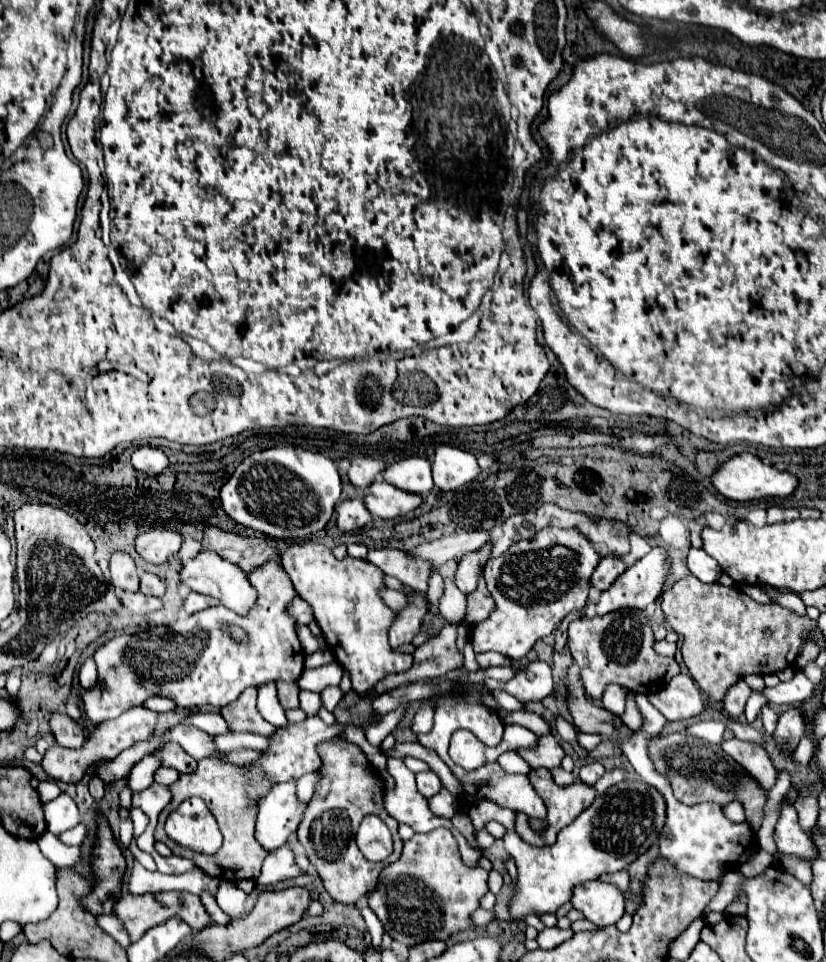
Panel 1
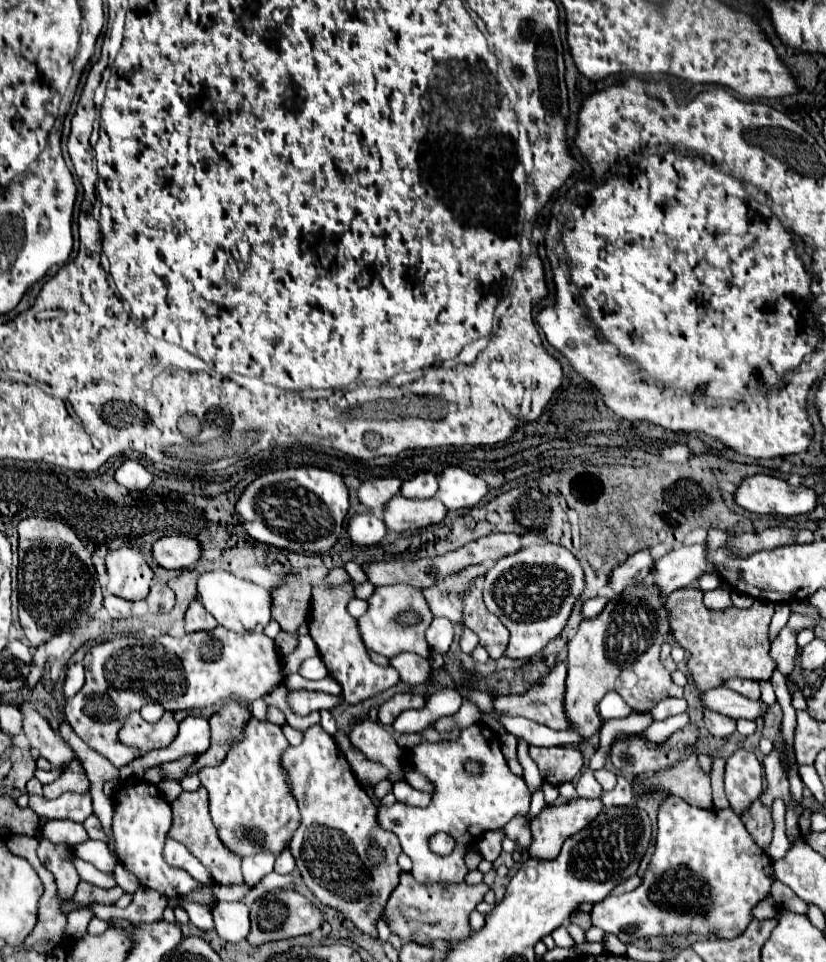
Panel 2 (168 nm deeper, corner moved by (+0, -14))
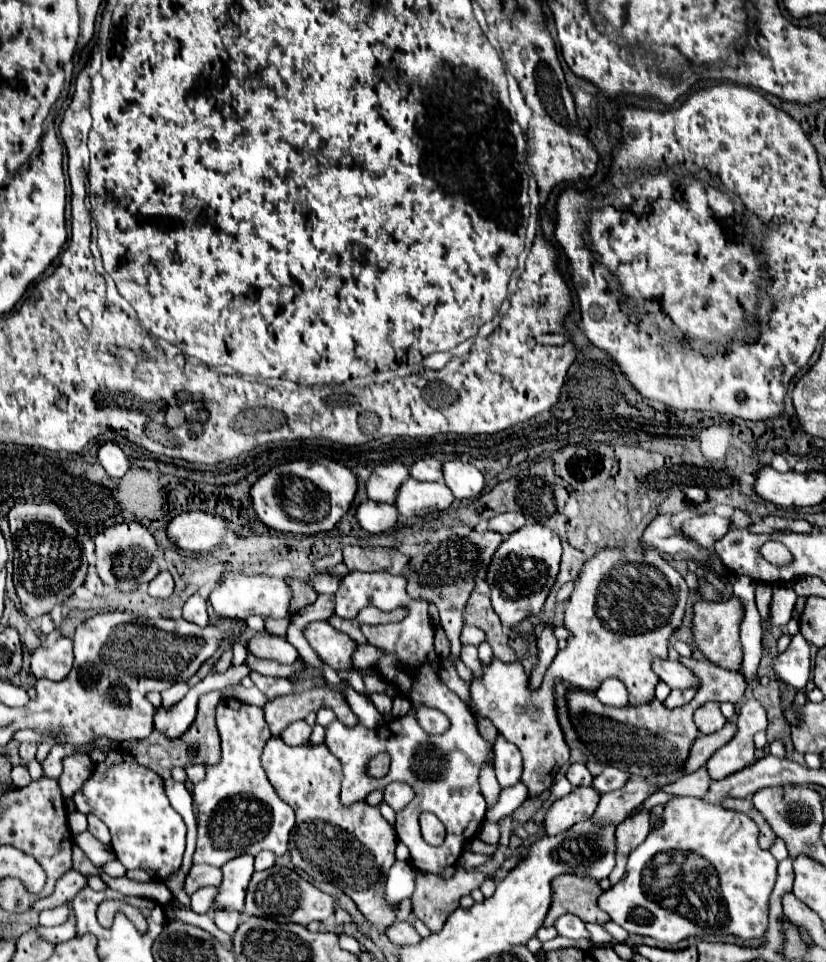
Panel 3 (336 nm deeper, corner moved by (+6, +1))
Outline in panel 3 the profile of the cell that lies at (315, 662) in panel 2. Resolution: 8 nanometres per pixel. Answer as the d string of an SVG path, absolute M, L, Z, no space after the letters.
M255 634L253 638L247 640L247 650L255 654L257 658L267 658L267 660L277 660L279 664L293 664L297 660L297 650L291 646L285 638L281 636L265 636L265 634Z

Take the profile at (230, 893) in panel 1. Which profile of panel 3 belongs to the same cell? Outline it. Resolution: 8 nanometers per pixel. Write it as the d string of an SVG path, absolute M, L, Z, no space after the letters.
M219 910L219 912L213 914L213 922L215 922L225 934L231 936L231 934L235 932L235 928L239 926L241 916L239 916L237 912L225 912L225 910Z

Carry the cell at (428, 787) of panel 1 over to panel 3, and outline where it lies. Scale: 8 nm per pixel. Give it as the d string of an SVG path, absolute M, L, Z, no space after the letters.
M391 782L391 784L385 788L385 798L383 798L383 800L385 800L395 812L399 812L399 810L403 810L403 808L409 804L411 798L413 798L413 790L407 788L405 782Z

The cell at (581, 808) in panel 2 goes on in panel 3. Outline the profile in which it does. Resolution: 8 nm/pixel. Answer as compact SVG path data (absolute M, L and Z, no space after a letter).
M575 788L565 798L557 800L545 816L545 832L559 834L577 822L589 820L599 804L599 792L589 788Z

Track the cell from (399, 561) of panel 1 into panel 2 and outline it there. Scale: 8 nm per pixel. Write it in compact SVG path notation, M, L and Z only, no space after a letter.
M429 587L429 589L421 589L421 593L425 595L425 601L429 603L429 609L435 617L447 617L453 623L461 623L463 625L463 617L457 609L457 605L449 599L449 595L445 595L439 587Z

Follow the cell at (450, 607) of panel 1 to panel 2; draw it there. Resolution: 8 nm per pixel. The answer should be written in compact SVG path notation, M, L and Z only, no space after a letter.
M465 627L465 631L461 633L461 639L459 639L459 645L461 645L463 653L471 653L477 645L477 635L469 627Z

